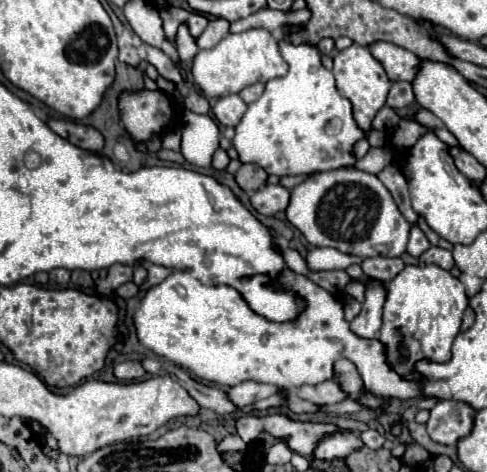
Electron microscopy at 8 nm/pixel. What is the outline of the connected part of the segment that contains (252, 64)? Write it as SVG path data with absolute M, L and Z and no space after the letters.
M251 28L241 34L225 36L215 48L199 50L193 60L193 80L207 98L221 98L237 94L255 82L267 82L287 74L287 62L279 54L277 38L263 30Z

